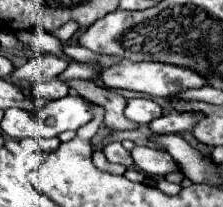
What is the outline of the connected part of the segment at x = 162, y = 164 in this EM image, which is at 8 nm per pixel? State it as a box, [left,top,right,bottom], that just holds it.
[131,146,181,176]

